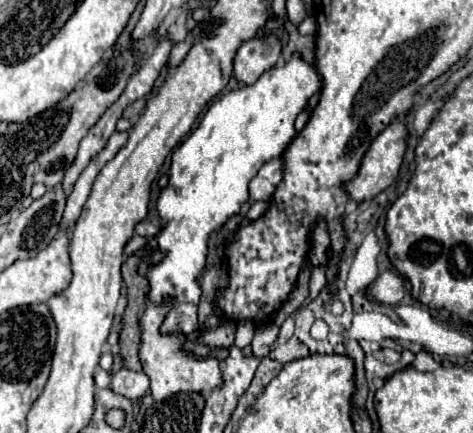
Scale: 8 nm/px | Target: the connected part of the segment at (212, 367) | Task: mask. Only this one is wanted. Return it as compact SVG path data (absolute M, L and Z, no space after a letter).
M160 301L160 305L148 305L140 325L142 325L142 349L140 349L140 359L144 373L150 377L150 391L156 401L164 401L170 395L176 393L210 393L212 389L220 389L220 367L218 361L208 357L208 359L196 359L190 357L188 353L182 351L182 341L176 335L162 335L160 325L168 314L168 309L172 309L172 301Z

